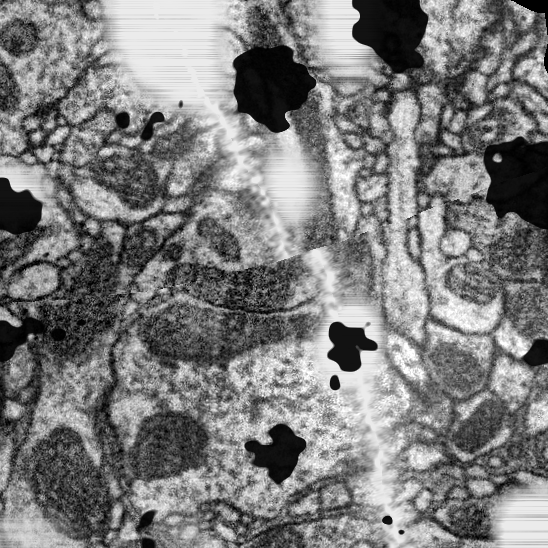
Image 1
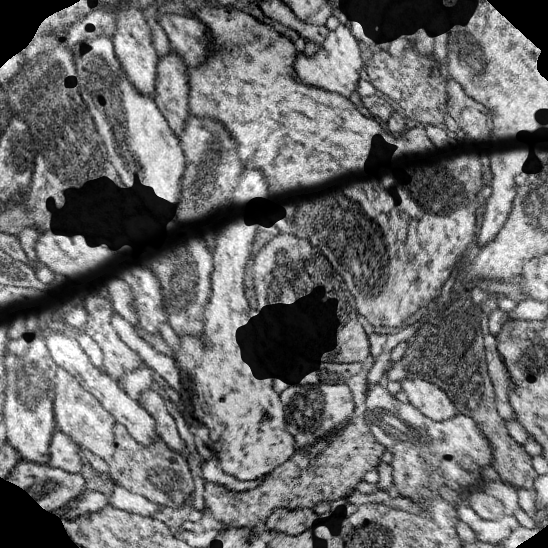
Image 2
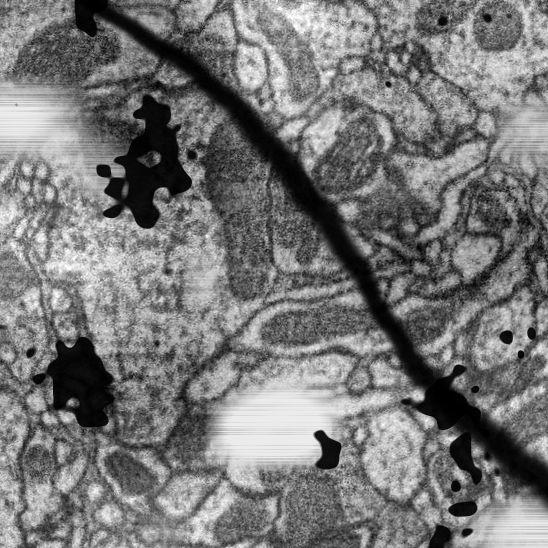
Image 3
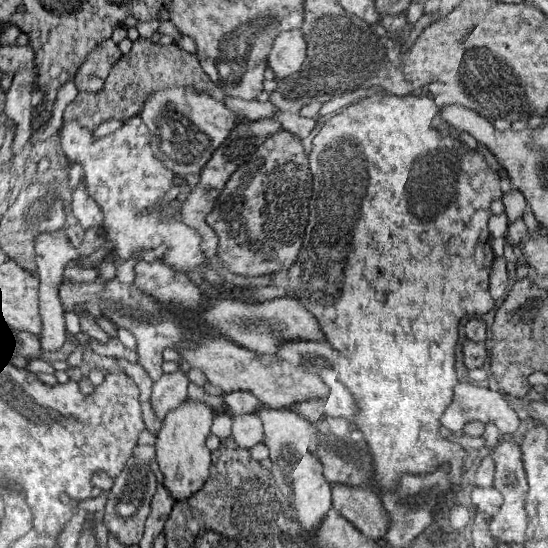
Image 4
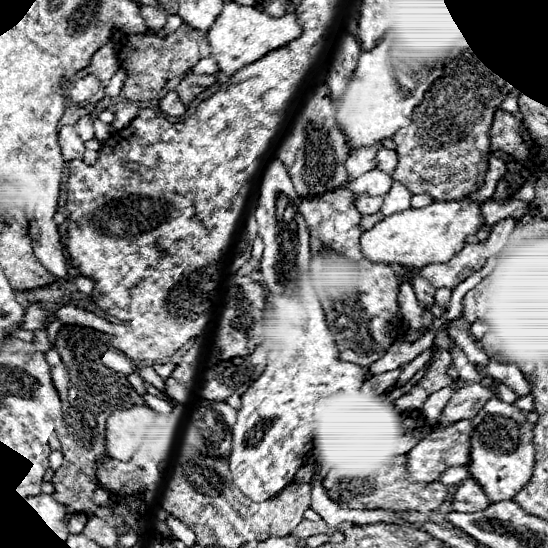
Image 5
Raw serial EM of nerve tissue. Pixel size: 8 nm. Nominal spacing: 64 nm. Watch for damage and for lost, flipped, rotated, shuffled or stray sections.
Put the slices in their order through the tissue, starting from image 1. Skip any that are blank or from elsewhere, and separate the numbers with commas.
1, 3, 4, 2, 5

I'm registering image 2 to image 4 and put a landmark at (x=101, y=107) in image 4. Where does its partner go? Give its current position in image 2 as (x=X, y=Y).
(x=271, y=492)

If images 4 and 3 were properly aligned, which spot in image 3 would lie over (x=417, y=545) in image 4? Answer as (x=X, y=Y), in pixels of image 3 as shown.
(x=134, y=525)

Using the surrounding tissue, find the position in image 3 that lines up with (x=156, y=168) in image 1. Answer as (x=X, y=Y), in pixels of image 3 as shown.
(x=364, y=180)

